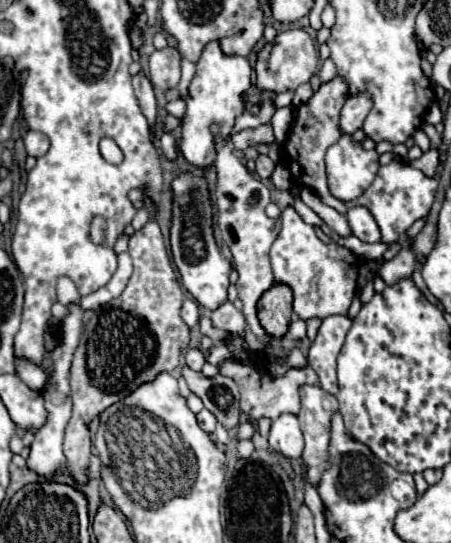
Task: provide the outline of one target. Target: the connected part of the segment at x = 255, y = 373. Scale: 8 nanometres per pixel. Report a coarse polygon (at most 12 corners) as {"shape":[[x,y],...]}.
{"shape":[[226,361],[250,419],[298,413],[298,387],[316,373],[290,369],[272,379],[260,361]]}

